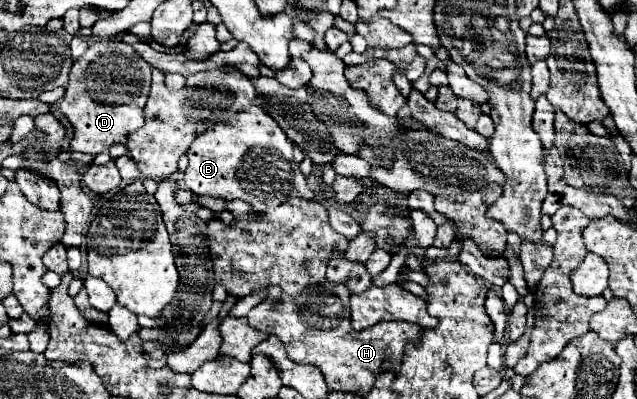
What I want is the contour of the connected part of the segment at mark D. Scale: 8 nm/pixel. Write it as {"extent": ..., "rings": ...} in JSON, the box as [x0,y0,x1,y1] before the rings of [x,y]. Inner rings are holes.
{"extent":[60,41,152,155],"rings":[[[92,41],[86,53],[72,65],[66,95],[60,105],[60,111],[74,127],[74,137],[70,141],[72,151],[98,155],[114,143],[126,143],[128,133],[140,129],[144,125],[144,105],[150,91],[150,73],[152,65],[148,65],[124,41]],[[128,81],[138,81],[138,85]]]}

